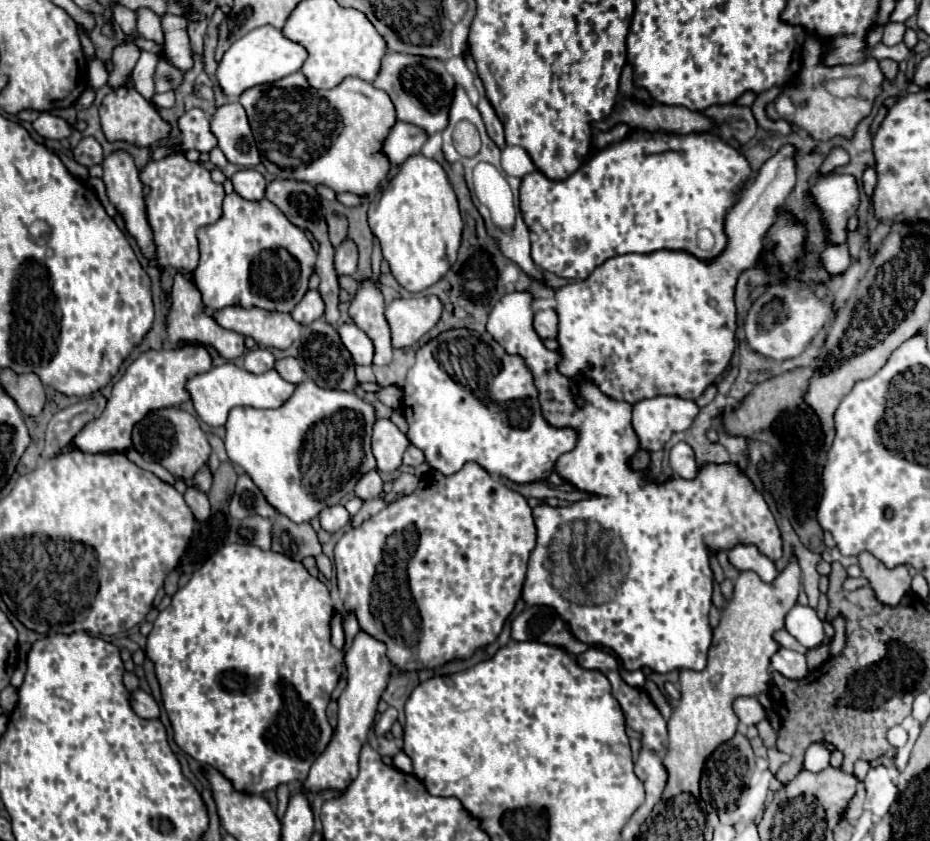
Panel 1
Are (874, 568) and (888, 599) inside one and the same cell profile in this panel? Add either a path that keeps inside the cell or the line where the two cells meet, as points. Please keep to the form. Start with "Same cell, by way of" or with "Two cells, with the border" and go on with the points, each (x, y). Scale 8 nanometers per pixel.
Same cell, by way of (883, 584)

